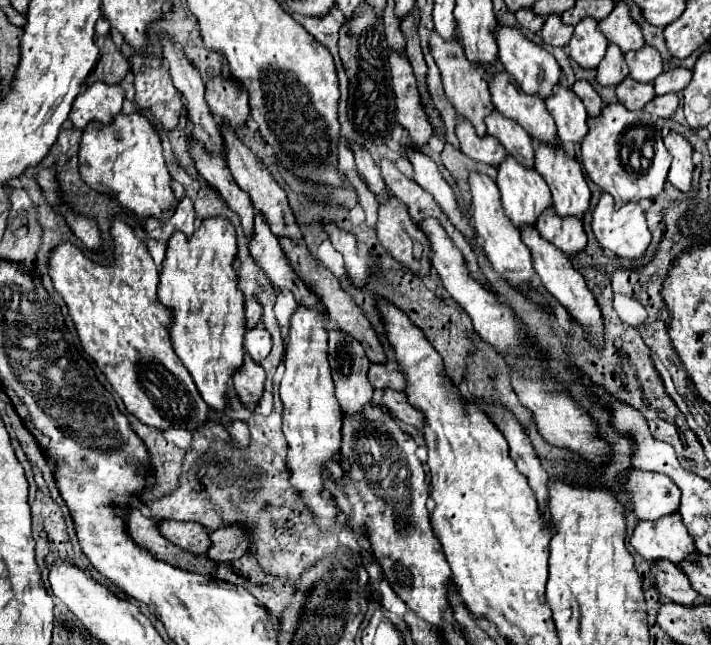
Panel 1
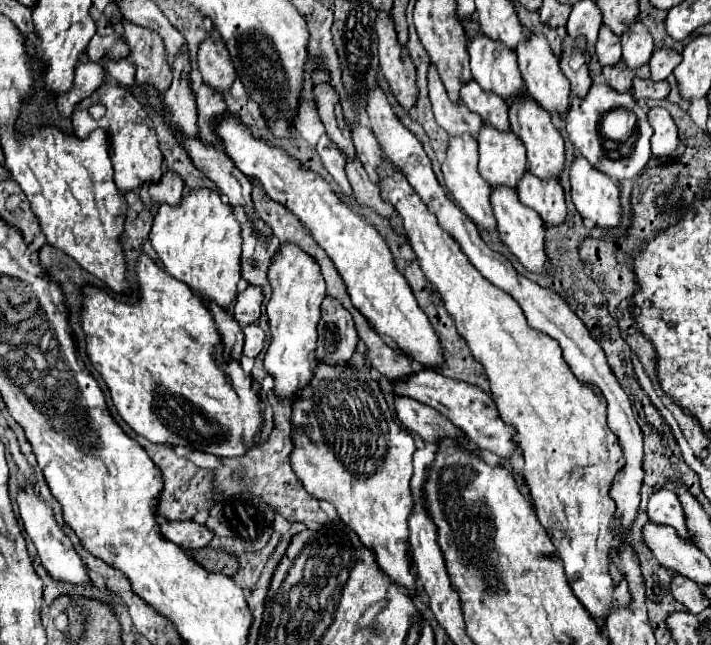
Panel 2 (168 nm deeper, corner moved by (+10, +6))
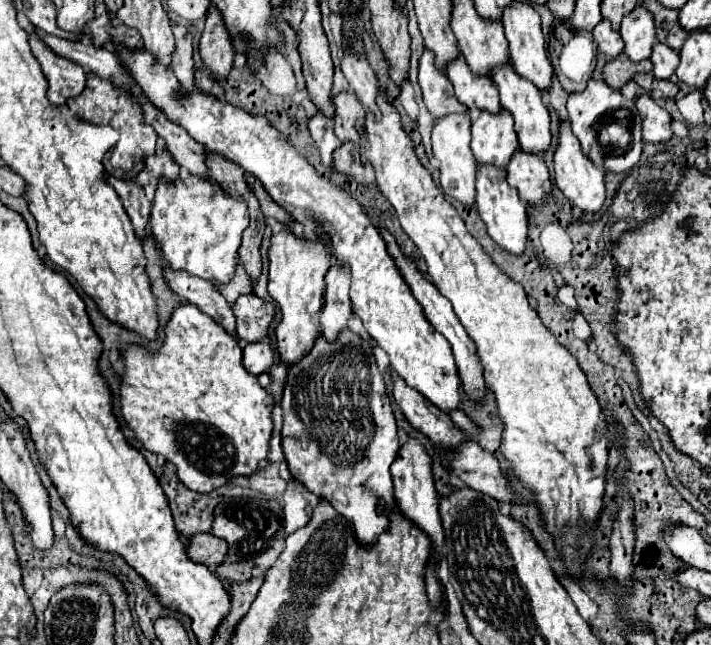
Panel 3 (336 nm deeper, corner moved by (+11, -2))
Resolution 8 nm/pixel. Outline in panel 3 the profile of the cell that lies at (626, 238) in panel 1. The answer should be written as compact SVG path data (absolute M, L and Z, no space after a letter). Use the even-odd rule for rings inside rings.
M567 121L559 123L559 139L557 139L557 149L555 149L555 181L557 187L563 191L563 195L567 199L571 199L581 211L589 211L589 213L597 213L603 203L605 203L605 173L601 167L593 165L593 161L589 161L589 157L585 157L585 153L581 151L581 145L577 141L577 137L573 135L573 131L569 129Z

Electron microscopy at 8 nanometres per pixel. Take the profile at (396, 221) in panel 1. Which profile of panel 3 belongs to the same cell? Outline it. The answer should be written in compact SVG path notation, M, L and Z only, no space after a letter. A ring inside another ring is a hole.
M343 141L343 145L337 149L337 153L333 153L333 165L341 173L355 177L359 183L373 183L375 181L373 167L369 163L361 161L359 147L353 145L353 141Z

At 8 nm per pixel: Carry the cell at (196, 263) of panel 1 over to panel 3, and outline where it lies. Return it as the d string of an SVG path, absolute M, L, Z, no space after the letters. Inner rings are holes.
M187 175L185 179L177 177L173 183L161 179L157 185L151 209L151 233L165 255L163 261L173 269L183 269L207 281L217 279L219 283L229 283L237 265L241 233L247 225L245 201L231 197L211 179Z

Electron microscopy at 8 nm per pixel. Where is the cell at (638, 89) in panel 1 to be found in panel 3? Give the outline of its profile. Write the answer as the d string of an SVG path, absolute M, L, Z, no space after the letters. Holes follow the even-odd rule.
M621 53L621 57L615 57L613 61L609 61L603 69L603 79L613 87L613 89L621 89L627 81L633 79L635 73L641 71L651 71L651 61L639 61L633 63L629 61L629 57L625 57L625 53Z

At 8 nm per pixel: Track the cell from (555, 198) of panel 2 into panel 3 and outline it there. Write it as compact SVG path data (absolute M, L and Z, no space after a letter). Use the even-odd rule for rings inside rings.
M513 153L507 165L507 181L519 191L519 197L529 205L543 205L543 199L551 191L549 171L541 155Z

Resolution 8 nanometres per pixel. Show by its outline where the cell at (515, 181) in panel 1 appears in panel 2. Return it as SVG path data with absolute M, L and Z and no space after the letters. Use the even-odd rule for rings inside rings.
M484 125L478 135L478 171L492 187L516 189L526 173L526 149L514 133L500 133Z

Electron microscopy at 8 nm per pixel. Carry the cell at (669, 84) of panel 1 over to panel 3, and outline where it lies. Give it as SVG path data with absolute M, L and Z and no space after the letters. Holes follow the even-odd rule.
M657 41L653 45L651 61L653 61L653 75L657 79L669 79L679 65L679 53L673 51L669 45Z

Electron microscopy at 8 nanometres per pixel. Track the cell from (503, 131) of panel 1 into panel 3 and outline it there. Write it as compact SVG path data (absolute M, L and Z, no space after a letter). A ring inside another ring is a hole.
M461 55L449 61L445 69L449 81L455 87L455 95L463 105L467 105L469 109L475 105L477 109L485 109L491 113L501 111L499 93L493 81L489 77L477 77L477 73L473 73L469 65L465 65L465 59Z

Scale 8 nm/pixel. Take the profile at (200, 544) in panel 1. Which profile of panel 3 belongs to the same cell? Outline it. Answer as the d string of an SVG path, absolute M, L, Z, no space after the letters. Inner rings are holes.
M199 533L189 539L189 559L201 565L219 565L227 555L227 543L211 533Z

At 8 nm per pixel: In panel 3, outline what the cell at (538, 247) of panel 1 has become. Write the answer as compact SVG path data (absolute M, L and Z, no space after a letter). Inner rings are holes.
M477 165L477 181L475 181L475 205L479 211L479 217L485 221L489 237L501 245L505 251L513 255L521 255L527 243L527 209L519 199L519 193L509 187L505 181L505 171L497 169L495 165Z

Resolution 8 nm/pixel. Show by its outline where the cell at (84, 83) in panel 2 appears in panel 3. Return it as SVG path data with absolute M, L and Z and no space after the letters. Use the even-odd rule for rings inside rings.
M33 31L29 45L49 81L49 101L53 105L63 105L69 97L77 97L85 89L85 71L81 65L53 53Z

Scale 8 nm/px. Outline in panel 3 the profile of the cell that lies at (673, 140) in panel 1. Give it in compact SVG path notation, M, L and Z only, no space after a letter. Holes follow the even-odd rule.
M643 93L635 99L635 107L643 119L643 139L645 143L665 143L673 137L671 133L671 115L659 107L649 93Z

